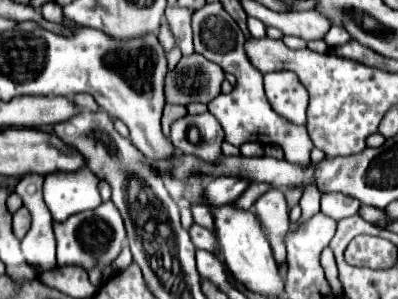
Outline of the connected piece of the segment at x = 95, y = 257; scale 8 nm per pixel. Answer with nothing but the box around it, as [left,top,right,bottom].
[54,202,126,270]

